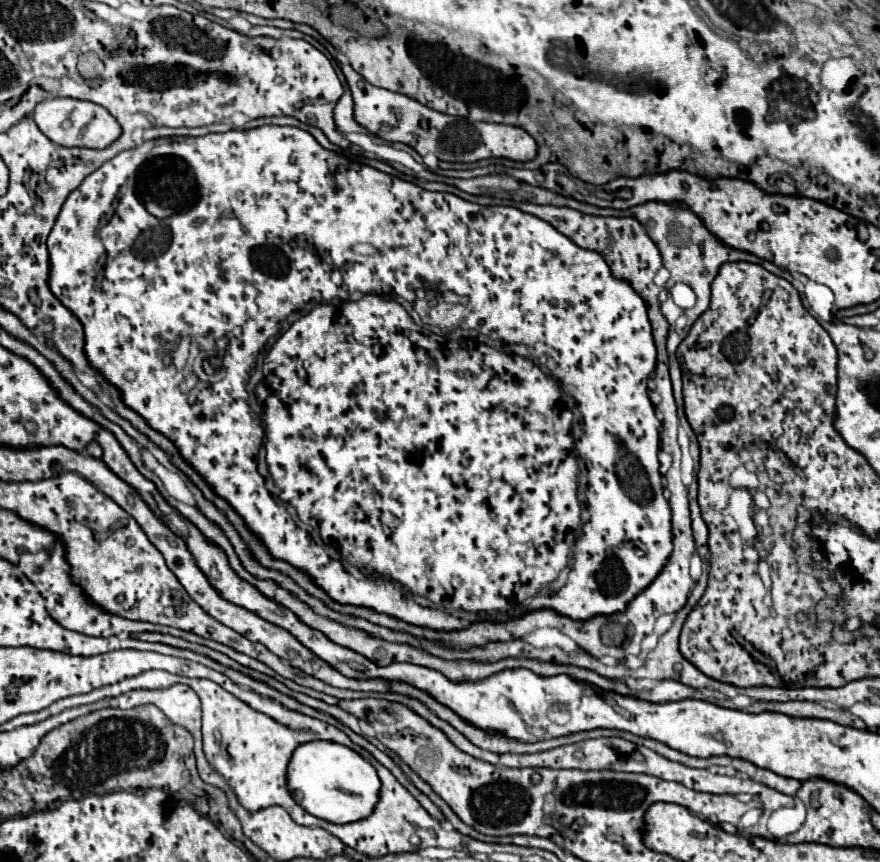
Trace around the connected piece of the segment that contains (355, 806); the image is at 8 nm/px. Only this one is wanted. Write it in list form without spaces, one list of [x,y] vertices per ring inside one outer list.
[[[317,740],[301,744],[293,752],[287,768],[287,788],[291,794],[295,792],[297,804],[301,804],[309,814],[333,824],[349,824],[369,818],[375,812],[381,780],[377,770],[355,750],[335,742]]]

